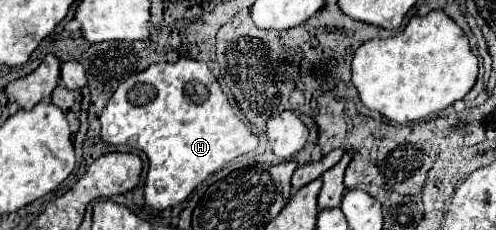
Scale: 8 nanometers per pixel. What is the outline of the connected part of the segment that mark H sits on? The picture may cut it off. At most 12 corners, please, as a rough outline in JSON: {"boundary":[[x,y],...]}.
{"boundary":[[207,64],[127,78],[101,140],[147,154],[145,204],[181,204],[253,152]]}

